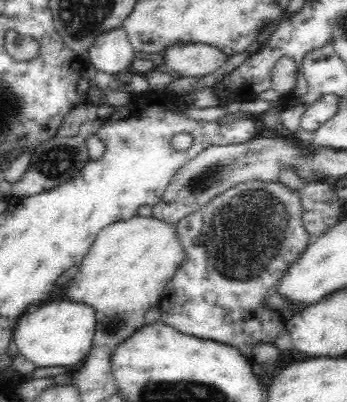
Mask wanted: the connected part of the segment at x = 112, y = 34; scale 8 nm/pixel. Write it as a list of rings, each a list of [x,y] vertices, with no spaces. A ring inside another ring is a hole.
[[[121,28],[100,33],[88,50],[88,63],[97,71],[118,74],[129,70],[135,59],[135,51],[127,33]]]

